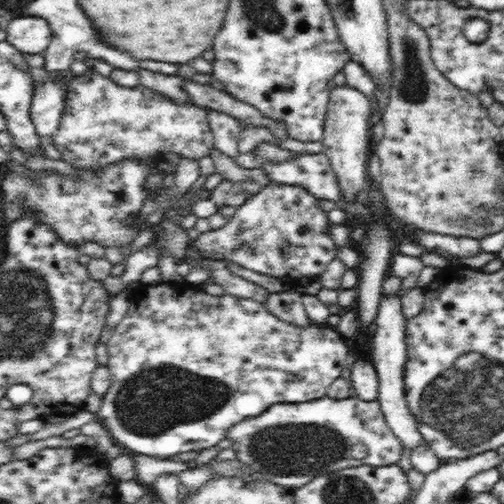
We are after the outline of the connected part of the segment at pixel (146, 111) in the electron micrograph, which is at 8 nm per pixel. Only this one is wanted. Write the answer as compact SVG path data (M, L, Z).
M94 69L70 79L58 130L49 140L62 154L62 161L74 168L93 170L123 160L147 162L148 158L167 153L197 161L210 157L214 149L205 107L194 103L176 103L141 85L136 88L118 86L111 78L101 76Z

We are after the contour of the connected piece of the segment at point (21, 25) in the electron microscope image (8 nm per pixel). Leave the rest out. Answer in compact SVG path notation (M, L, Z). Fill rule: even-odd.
M20 16L10 19L6 40L18 52L42 55L51 45L52 30L42 18Z

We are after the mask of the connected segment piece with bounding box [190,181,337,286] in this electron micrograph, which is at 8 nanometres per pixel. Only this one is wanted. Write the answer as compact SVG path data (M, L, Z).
M270 181L261 187L260 192L248 195L244 204L236 207L235 215L229 217L223 227L203 232L197 239L190 241L190 245L202 255L206 253L206 258L231 261L252 272L281 278L283 282L293 286L302 277L321 276L328 263L337 258L337 244L328 235L328 228L333 224L319 204L320 199L298 185Z

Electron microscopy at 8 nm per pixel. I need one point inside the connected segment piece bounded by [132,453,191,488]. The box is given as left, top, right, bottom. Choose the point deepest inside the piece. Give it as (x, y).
(148, 468)

